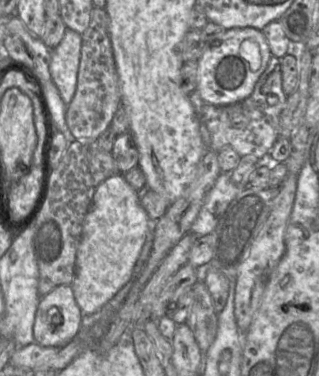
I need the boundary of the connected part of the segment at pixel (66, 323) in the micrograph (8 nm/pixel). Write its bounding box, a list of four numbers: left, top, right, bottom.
[33,285,83,347]

